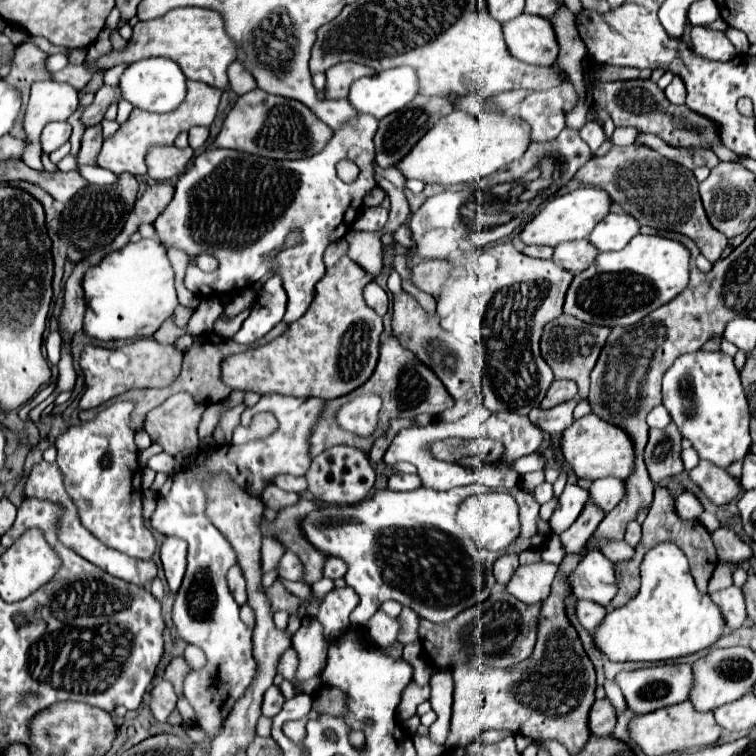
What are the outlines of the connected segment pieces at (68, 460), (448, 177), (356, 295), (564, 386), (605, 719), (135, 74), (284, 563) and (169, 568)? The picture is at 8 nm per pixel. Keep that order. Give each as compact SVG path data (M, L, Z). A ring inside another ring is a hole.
M117 402L97 414L91 422L81 422L67 428L57 436L57 464L63 474L65 492L77 506L81 524L103 544L115 548L133 558L151 558L155 552L155 540L151 532L143 526L141 514L141 466L137 462L137 448L133 440L133 430L129 428L129 414L133 410L133 402Z
M483 110L479 118L467 112L451 112L443 116L413 148L397 162L397 170L407 178L417 178L425 184L461 184L479 180L519 160L529 146L529 128L515 116L505 116L495 110Z
M343 256L333 268L327 268L325 276L315 286L315 298L309 310L289 324L289 328L275 338L273 342L257 348L249 348L247 352L227 356L221 362L221 380L231 390L253 390L257 394L287 394L297 398L339 398L355 388L363 386L373 374L379 358L379 334L383 332L381 316L377 316L363 300L363 286L371 280L371 276L349 256Z
M555 380L545 396L545 400L541 402L541 408L553 408L557 404L563 404L571 398L577 396L577 384L573 384L571 380Z
M607 698L597 700L589 712L589 732L591 736L607 736L615 728L615 710Z
M145 58L133 62L125 68L119 80L121 98L131 102L135 108L147 112L171 112L173 108L177 108L185 98L185 86L187 86L187 78L183 76L181 68L169 58Z
M285 552L279 562L279 576L285 580L301 580L301 562L293 552Z
M165 538L161 546L161 562L171 592L177 592L187 566L187 544L181 538Z

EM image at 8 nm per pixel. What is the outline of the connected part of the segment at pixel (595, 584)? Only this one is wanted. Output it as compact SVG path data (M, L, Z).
M585 552L569 576L569 586L575 598L587 598L607 608L617 594L613 562L605 560L601 552Z

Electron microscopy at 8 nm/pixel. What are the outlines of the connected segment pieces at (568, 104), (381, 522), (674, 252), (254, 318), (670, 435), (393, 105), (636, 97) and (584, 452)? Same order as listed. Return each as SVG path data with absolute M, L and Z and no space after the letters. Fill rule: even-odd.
M563 72L559 74L563 84L551 90L531 92L521 102L517 116L531 126L531 142L557 138L559 132L565 128L565 114L571 112L579 102L579 94L571 80Z
M425 486L413 492L393 492L377 490L371 498L359 502L357 506L321 506L315 508L301 520L301 532L313 548L327 556L337 556L345 560L349 568L349 586L357 592L359 604L351 612L351 624L367 624L381 602L397 600L401 606L413 608L419 618L431 622L449 622L457 612L467 606L481 604L489 598L495 578L491 566L497 560L497 552L475 548L475 542L465 536L465 532L455 530L455 488L447 492L429 490Z
M637 234L617 252L601 252L593 264L575 274L565 294L563 312L589 324L631 326L667 304L689 282L689 250L669 238Z
M271 276L265 284L263 290L257 294L255 306L251 308L249 316L245 318L241 330L233 336L239 344L253 344L261 336L265 336L275 324L281 322L283 314L287 308L287 294L283 290L281 278Z
M673 422L663 430L657 428L649 430L649 442L645 448L645 466L649 470L653 484L683 472L681 434L677 432L677 426Z
M409 66L391 68L371 78L357 80L349 90L349 102L359 114L383 116L401 110L417 96L417 74Z
M651 80L599 82L593 88L593 98L603 110L607 110L607 114L613 118L615 126L633 126L641 132L655 134L675 148L705 148L705 150L711 150L713 144L721 144L719 126L713 120L689 110L685 104L683 106L671 104L665 98L663 90L659 90L659 86Z
M587 414L579 420L573 420L573 424L561 434L561 452L577 478L595 480L615 476L625 480L625 476L633 472L633 444L629 436L625 436L621 428L601 420L595 414Z

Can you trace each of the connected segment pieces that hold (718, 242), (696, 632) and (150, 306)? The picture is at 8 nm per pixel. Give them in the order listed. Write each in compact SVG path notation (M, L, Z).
M613 146L603 158L591 158L583 168L577 170L575 180L587 186L597 186L609 192L611 202L619 204L623 212L633 216L641 226L651 226L657 230L671 230L695 240L697 248L707 260L717 260L727 246L727 238L717 232L703 210L697 180L685 166L663 158L645 146Z
M671 542L657 544L651 548L643 562L641 562L641 590L639 594L629 600L629 604L609 612L593 634L593 646L603 652L611 662L659 662L659 660L673 660L681 658L699 650L709 648L721 634L723 634L725 620L721 610L709 600L709 594L701 594L693 582L689 572L689 564L685 554Z
M139 240L137 244L127 244L121 250L115 250L103 256L97 264L89 266L81 286L85 292L87 310L83 316L83 332L95 340L135 340L135 338L149 338L153 332L173 314L177 308L177 290L173 282L173 268L171 262L155 240Z

